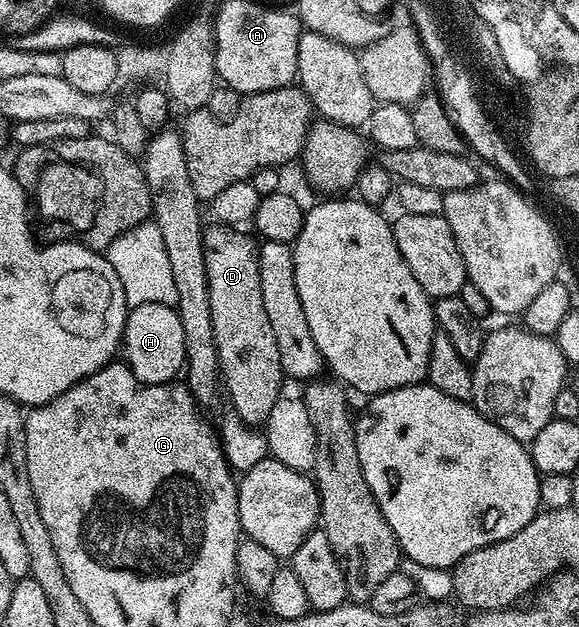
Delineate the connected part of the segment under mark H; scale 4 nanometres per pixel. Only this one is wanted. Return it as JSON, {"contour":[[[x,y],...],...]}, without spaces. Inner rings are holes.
{"contour":[[[145,302],[129,309],[123,330],[122,350],[127,366],[141,383],[167,385],[187,361],[184,328],[175,307]]]}

